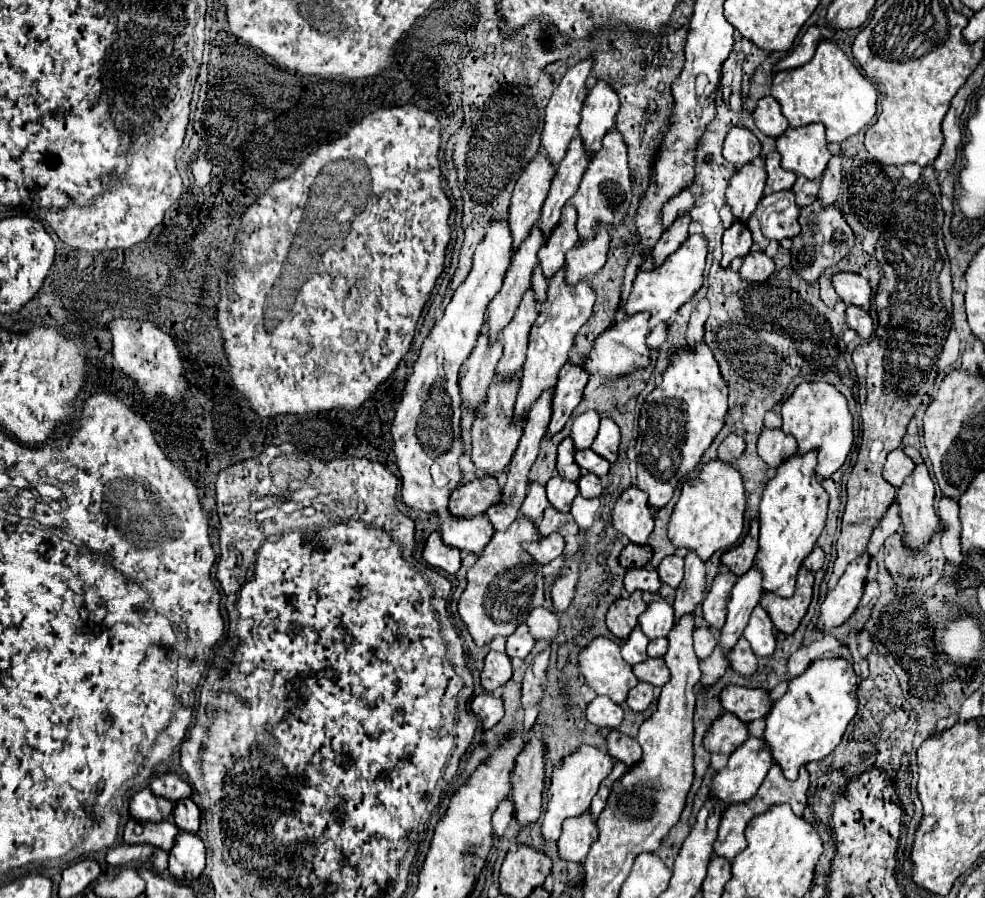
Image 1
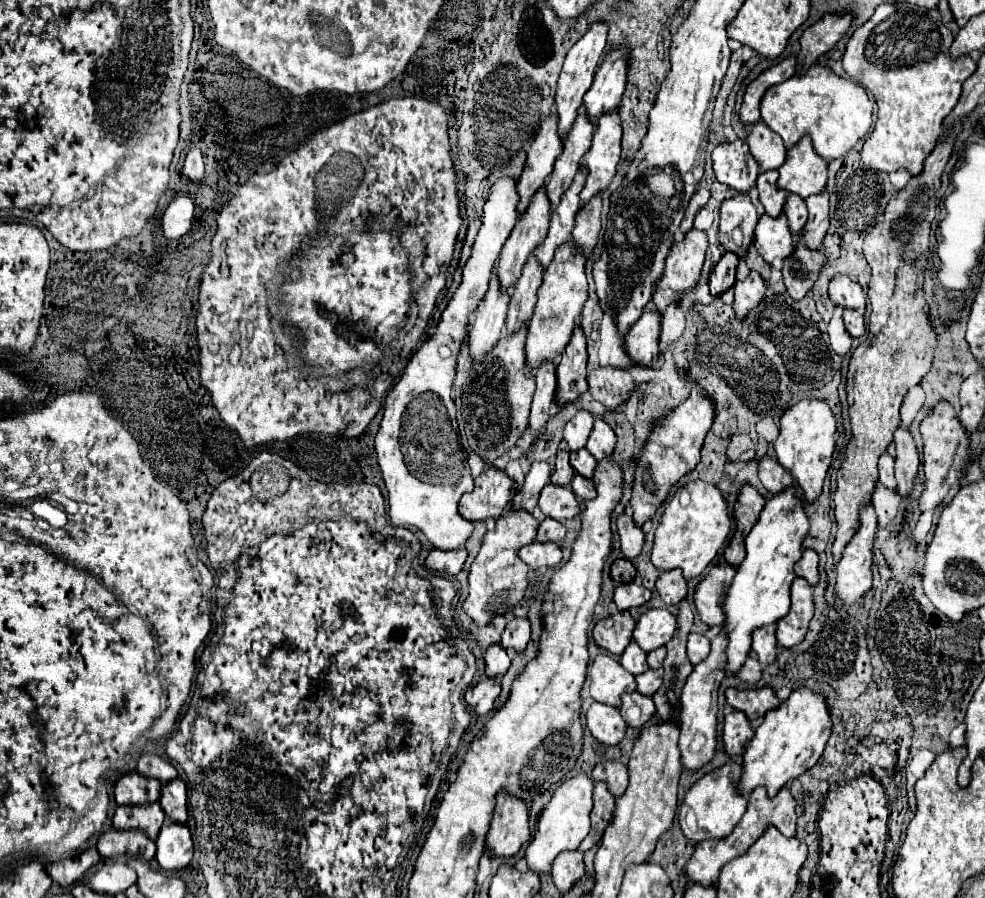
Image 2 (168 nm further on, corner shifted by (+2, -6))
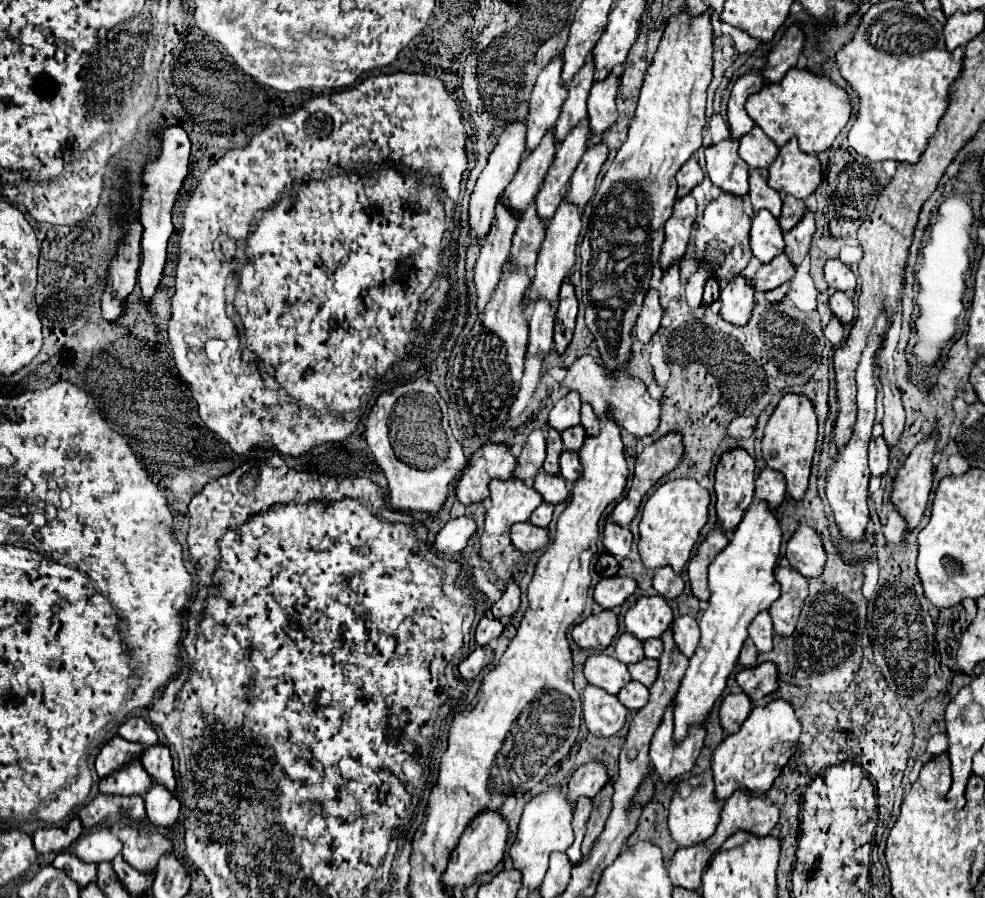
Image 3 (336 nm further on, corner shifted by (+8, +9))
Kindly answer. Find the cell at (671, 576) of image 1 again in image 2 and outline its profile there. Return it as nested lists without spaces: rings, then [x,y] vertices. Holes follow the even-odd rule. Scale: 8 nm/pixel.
[[[666,571],[658,577],[656,589],[666,605],[678,605],[686,597],[686,579],[682,571]]]

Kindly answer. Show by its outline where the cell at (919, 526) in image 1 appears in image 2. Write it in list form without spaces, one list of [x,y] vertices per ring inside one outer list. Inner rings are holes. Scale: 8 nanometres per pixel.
[[[900,425],[894,433],[894,445],[896,445],[896,483],[898,483],[898,493],[906,497],[912,491],[912,483],[918,475],[918,451],[914,445],[914,439],[910,435],[910,429]]]

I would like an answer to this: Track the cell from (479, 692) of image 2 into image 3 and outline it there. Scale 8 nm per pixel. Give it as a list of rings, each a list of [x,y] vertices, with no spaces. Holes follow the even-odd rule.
[[[478,646],[478,648],[458,666],[460,676],[462,676],[464,680],[474,680],[490,662],[492,662],[492,650],[490,650],[490,646]]]

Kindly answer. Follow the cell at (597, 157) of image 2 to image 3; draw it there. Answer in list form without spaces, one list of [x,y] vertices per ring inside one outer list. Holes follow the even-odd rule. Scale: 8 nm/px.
[[[610,76],[610,80],[594,82],[590,96],[588,96],[588,120],[590,120],[590,140],[588,146],[594,144],[594,138],[602,136],[616,120],[616,92],[618,92],[620,80]]]

